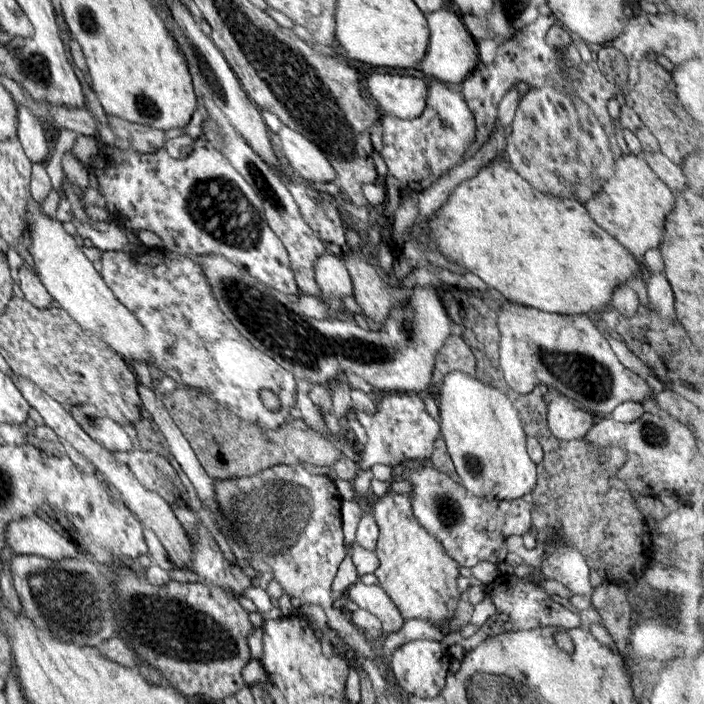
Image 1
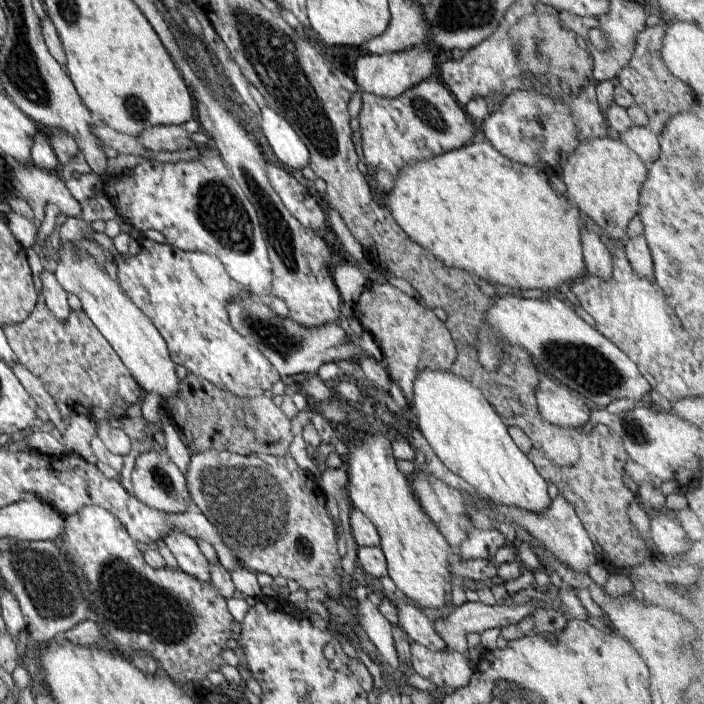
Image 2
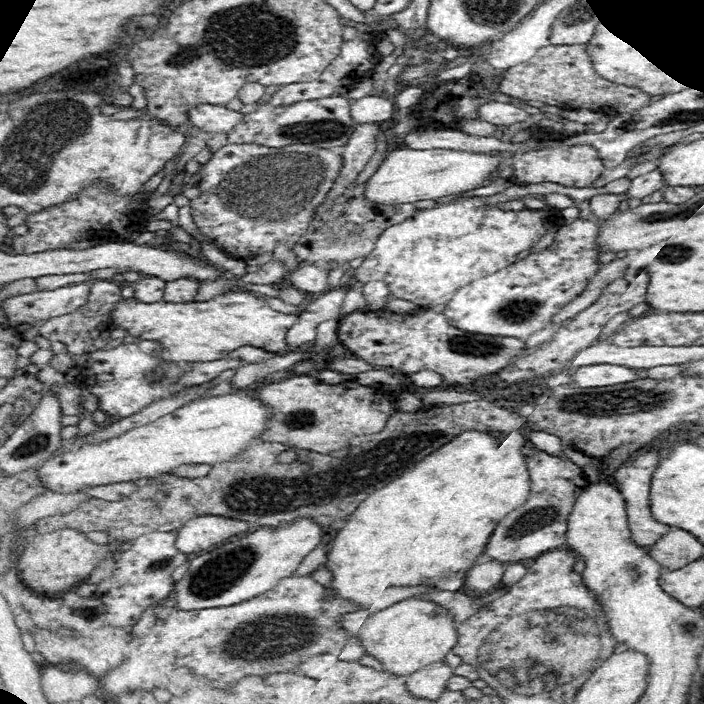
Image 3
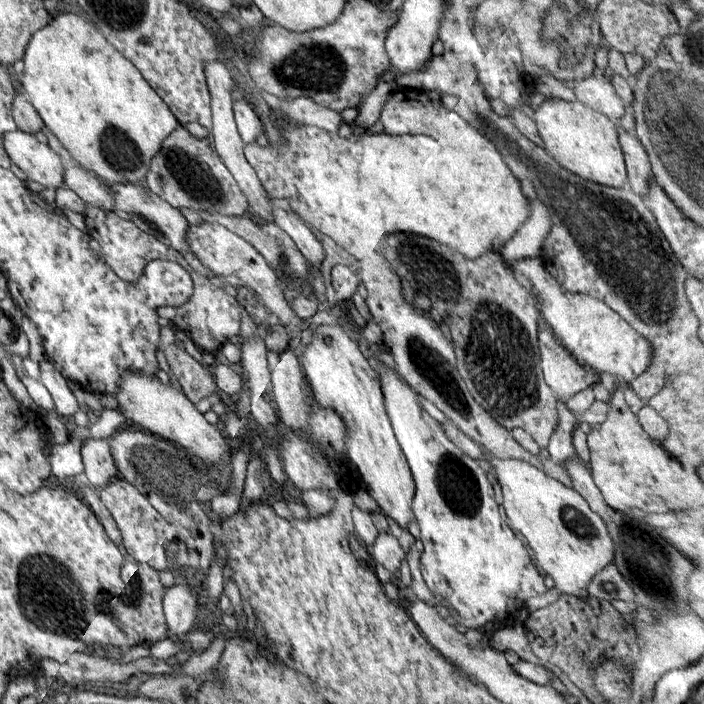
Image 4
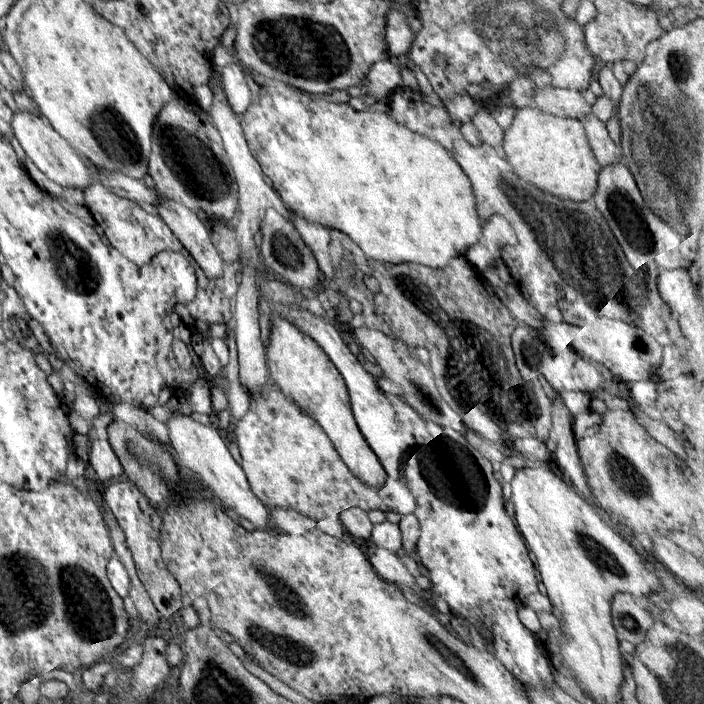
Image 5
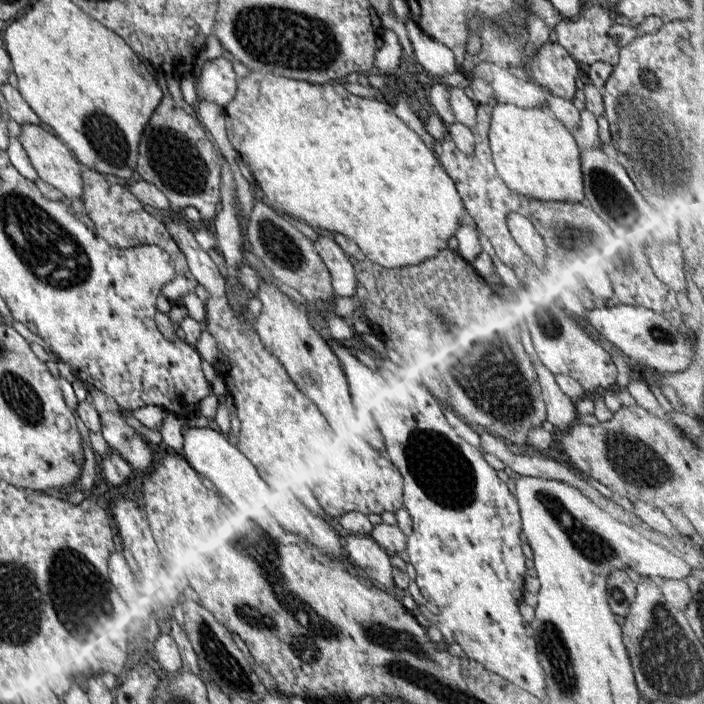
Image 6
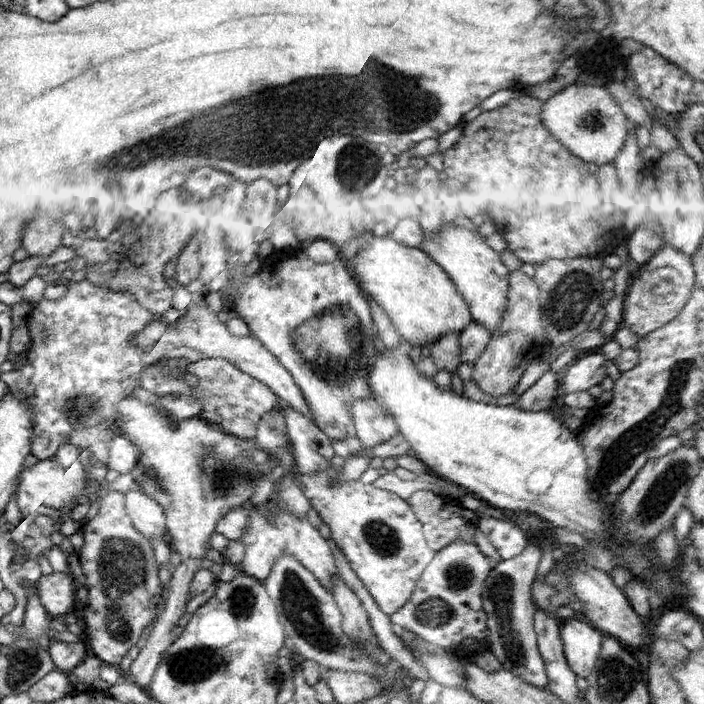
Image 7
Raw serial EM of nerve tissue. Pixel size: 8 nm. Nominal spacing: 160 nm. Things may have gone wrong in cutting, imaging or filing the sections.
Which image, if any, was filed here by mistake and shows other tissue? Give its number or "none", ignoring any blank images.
7

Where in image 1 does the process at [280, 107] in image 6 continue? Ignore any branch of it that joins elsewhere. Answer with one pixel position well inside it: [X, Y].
[543, 252]

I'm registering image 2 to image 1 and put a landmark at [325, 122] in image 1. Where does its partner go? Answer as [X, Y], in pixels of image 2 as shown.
[315, 116]

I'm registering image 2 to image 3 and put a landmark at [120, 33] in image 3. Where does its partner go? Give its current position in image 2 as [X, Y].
[160, 701]

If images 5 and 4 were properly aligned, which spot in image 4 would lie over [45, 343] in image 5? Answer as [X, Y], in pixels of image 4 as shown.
[24, 337]

